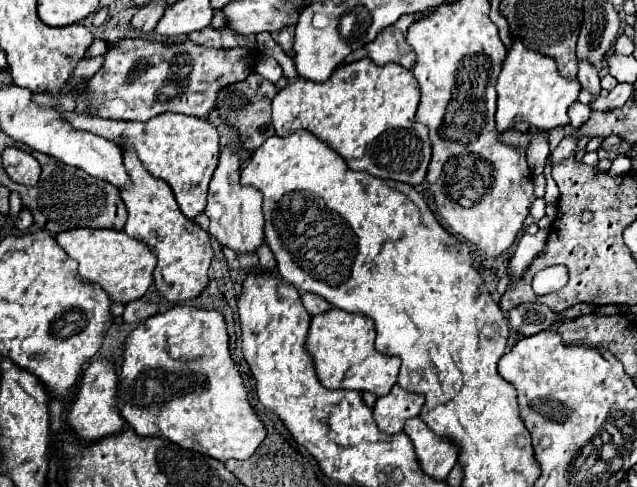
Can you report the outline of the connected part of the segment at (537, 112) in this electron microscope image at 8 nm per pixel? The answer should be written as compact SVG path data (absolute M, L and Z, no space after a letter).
M514 42L506 60L504 60L504 70L498 76L498 110L496 110L496 130L498 132L506 132L508 128L514 128L518 122L528 122L530 128L558 128L558 126L566 126L570 124L568 120L568 106L576 102L578 92L580 92L580 84L578 80L564 80L558 74L556 62L548 56L540 56L538 52L530 52L526 50L520 42Z

